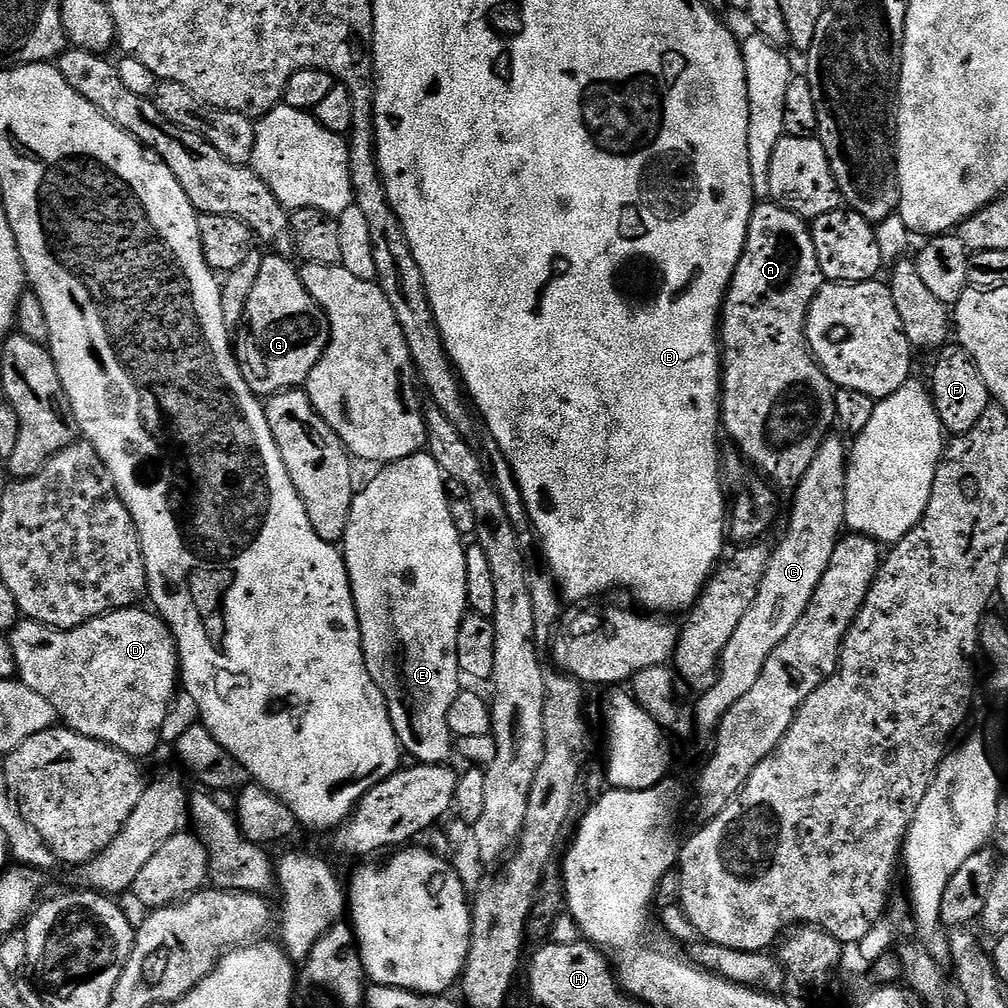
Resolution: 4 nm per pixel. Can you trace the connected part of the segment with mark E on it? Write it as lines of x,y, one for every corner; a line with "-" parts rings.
421,450
410,458
402,458
393,464
385,464
380,472
364,489
357,491
352,498
352,509
346,526
346,534
342,541
342,555
344,565
348,571
349,586
352,587
352,598
356,607
358,622
360,623
360,645
364,651
364,665
382,698
388,707
388,717
396,731
396,737
400,740
400,747
405,753
413,757
413,761
421,764
442,764
451,761
452,743
454,737
448,729
448,711
454,702
454,698
462,691
462,673
456,664
456,639
458,638
458,626
462,618
469,611
468,607
468,583
466,582
466,555
465,545
460,545
460,534
452,522
452,510
448,506
448,492
444,489
446,476
441,472
439,465
428,450

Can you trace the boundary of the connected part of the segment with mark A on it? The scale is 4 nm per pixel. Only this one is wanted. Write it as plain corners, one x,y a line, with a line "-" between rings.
765,202
752,209
738,266
724,294
718,343
722,349
722,428
745,461
773,485
795,486
806,474
814,454
835,421
834,388
812,359
804,338
804,323
812,299
820,293
822,277
809,225
785,208

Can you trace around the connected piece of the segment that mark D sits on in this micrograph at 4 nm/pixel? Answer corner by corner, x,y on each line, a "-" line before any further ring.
133,606
131,608
120,608
117,612
108,612
104,616
94,618
82,626
71,630
61,630
58,628
47,628
45,624
39,624
27,618
21,619
10,633
10,643
13,650
13,658
16,660
16,670
18,678
34,694
40,694
54,706
57,717
72,731
85,736
86,738
97,740
102,744
109,744
124,752
128,756
143,758
148,756
156,747
161,747
160,727
162,726
167,714
168,707
178,693
178,677
180,675
180,655
176,652
176,640
172,637
172,631
167,624
156,615
155,611
149,610
144,606

